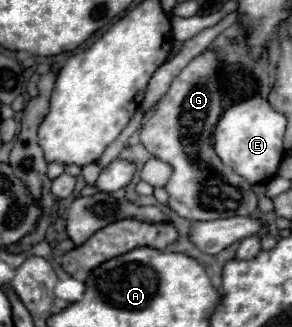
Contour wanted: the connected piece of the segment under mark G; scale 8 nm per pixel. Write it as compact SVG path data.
M202 52L196 56L174 78L170 90L140 128L140 142L144 148L154 158L172 166L172 174L164 184L170 210L188 220L250 216L258 208L258 196L252 186L228 168L210 144L212 132L222 114L222 92L218 86L216 66L218 56L214 52Z

